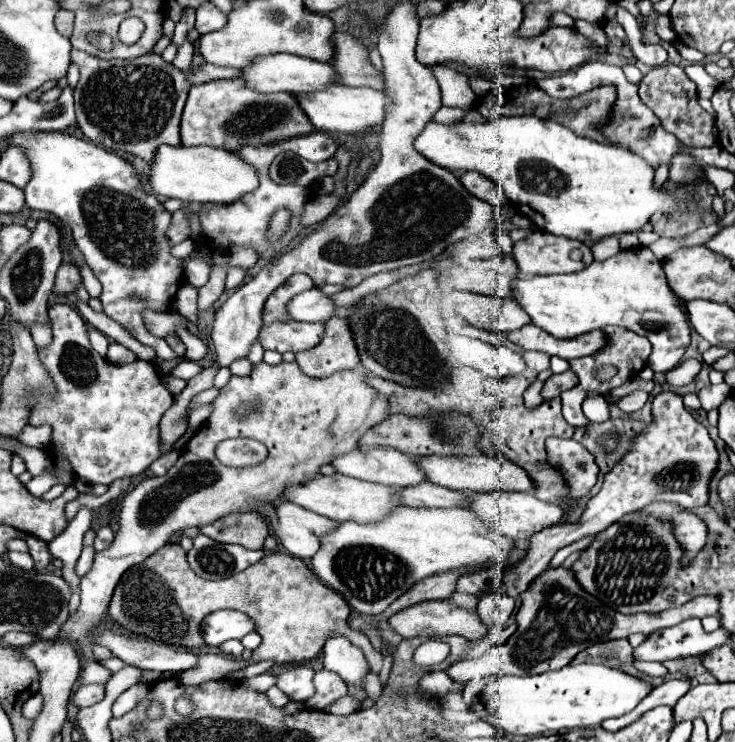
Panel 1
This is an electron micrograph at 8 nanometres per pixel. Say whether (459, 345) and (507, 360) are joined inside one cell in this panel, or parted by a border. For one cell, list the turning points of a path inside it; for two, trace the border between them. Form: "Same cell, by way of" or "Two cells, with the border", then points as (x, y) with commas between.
Same cell, by way of (483, 354)

